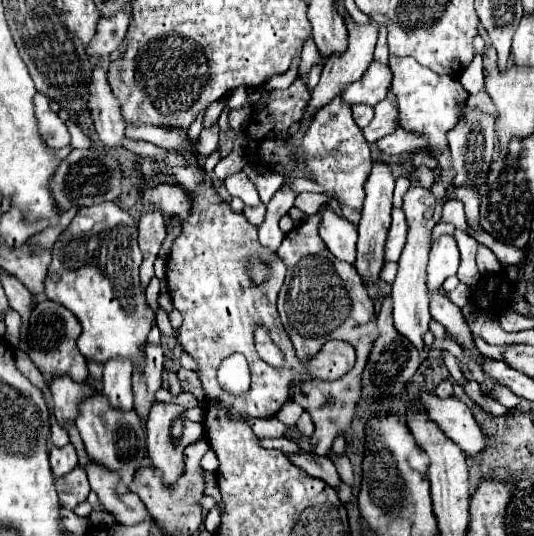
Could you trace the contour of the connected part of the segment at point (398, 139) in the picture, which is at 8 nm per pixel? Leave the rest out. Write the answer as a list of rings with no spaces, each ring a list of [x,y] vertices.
[[[403,128],[383,136],[379,142],[377,142],[377,148],[383,152],[383,154],[391,154],[391,156],[399,156],[403,154],[405,150],[417,150],[417,148],[427,148],[427,140],[425,136],[419,136],[419,134],[413,134],[413,132],[405,132]]]

